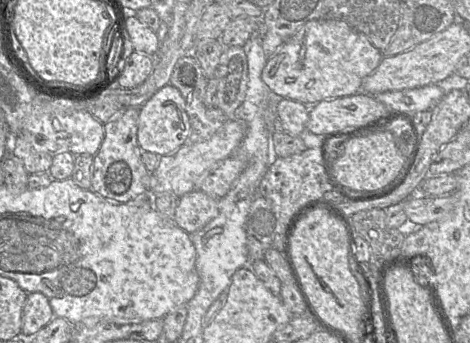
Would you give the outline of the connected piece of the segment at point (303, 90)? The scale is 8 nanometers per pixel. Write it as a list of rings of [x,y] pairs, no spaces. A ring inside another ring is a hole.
[[[311,20],[268,58],[261,78],[274,94],[312,106],[324,99],[360,92],[363,80],[378,67],[382,58],[382,51],[366,35],[345,21]]]

